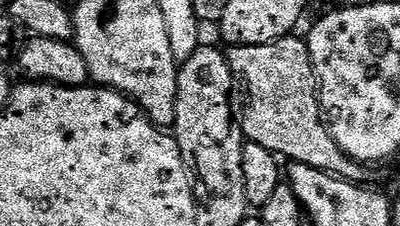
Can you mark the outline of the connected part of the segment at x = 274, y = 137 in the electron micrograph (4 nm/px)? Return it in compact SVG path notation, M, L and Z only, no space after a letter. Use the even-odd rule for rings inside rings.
M288 35L286 37L278 37L277 40L269 42L268 45L237 45L230 50L229 60L231 68L236 74L243 76L243 81L247 84L247 106L243 109L243 125L241 121L241 133L247 141L257 143L261 147L265 147L270 153L278 155L280 158L286 159L288 162L297 165L308 165L314 169L320 169L326 173L332 174L336 177L341 177L345 181L353 181L356 183L362 182L364 166L360 162L354 161L349 155L345 155L341 151L341 147L337 147L337 143L333 139L333 135L327 129L327 123L323 116L323 109L319 105L319 87L315 83L315 72L311 66L311 57L307 54L307 42L302 36Z

